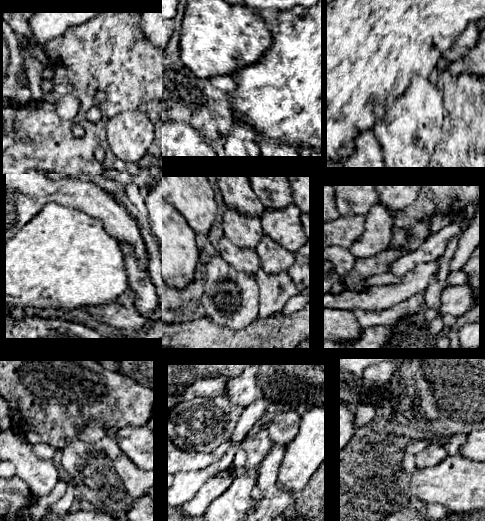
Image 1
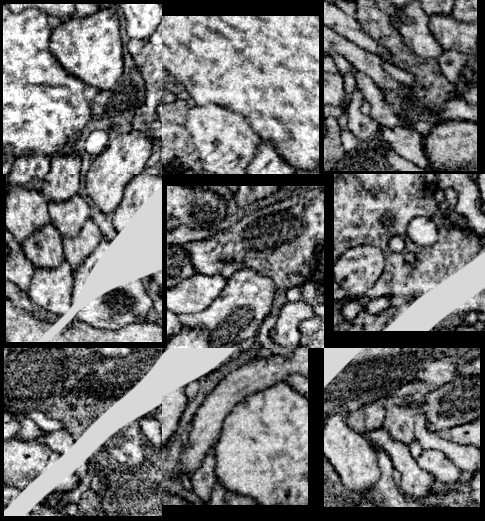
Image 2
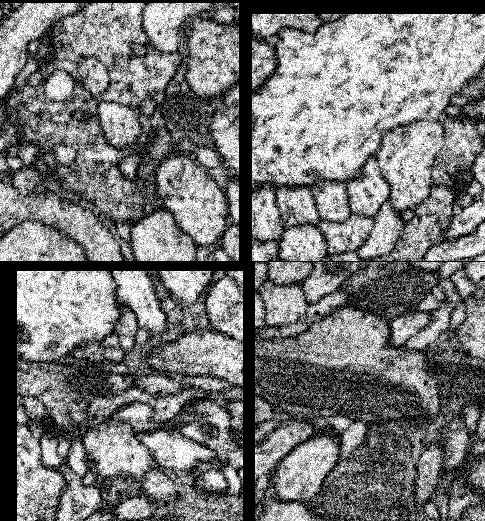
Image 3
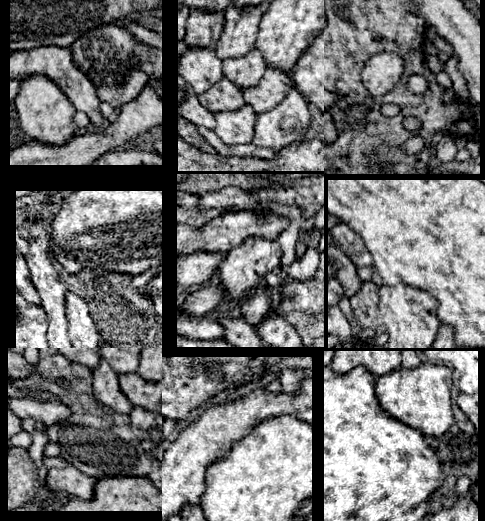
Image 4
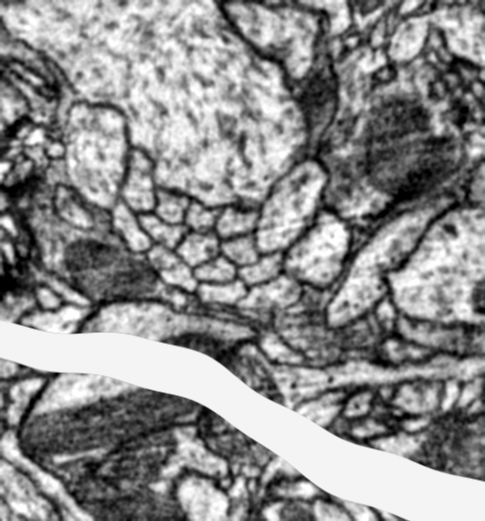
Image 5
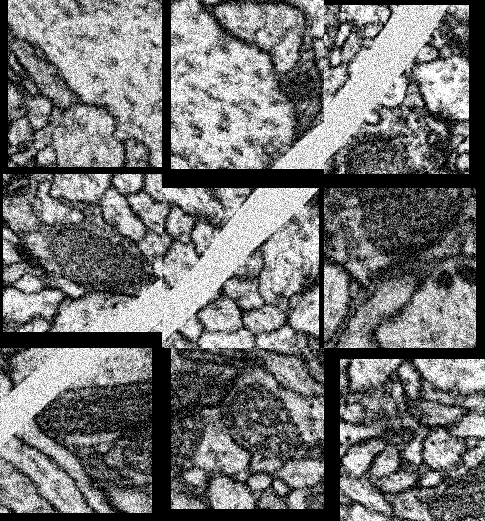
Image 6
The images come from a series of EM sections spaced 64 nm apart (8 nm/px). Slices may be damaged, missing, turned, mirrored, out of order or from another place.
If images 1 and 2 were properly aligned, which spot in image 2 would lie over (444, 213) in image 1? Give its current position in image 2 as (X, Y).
(347, 0)

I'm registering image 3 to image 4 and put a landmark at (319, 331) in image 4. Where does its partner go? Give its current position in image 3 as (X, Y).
(42, 511)

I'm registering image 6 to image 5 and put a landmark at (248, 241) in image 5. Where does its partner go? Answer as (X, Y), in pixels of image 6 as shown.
(250, 275)

